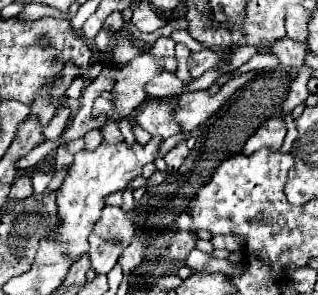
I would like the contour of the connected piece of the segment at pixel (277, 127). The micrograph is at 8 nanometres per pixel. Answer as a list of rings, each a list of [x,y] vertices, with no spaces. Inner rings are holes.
[[[268,119],[244,145],[244,155],[252,155],[254,151],[258,149],[270,149],[270,151],[276,151],[282,147],[282,141],[284,141],[284,135],[286,135],[286,127],[280,119]]]

